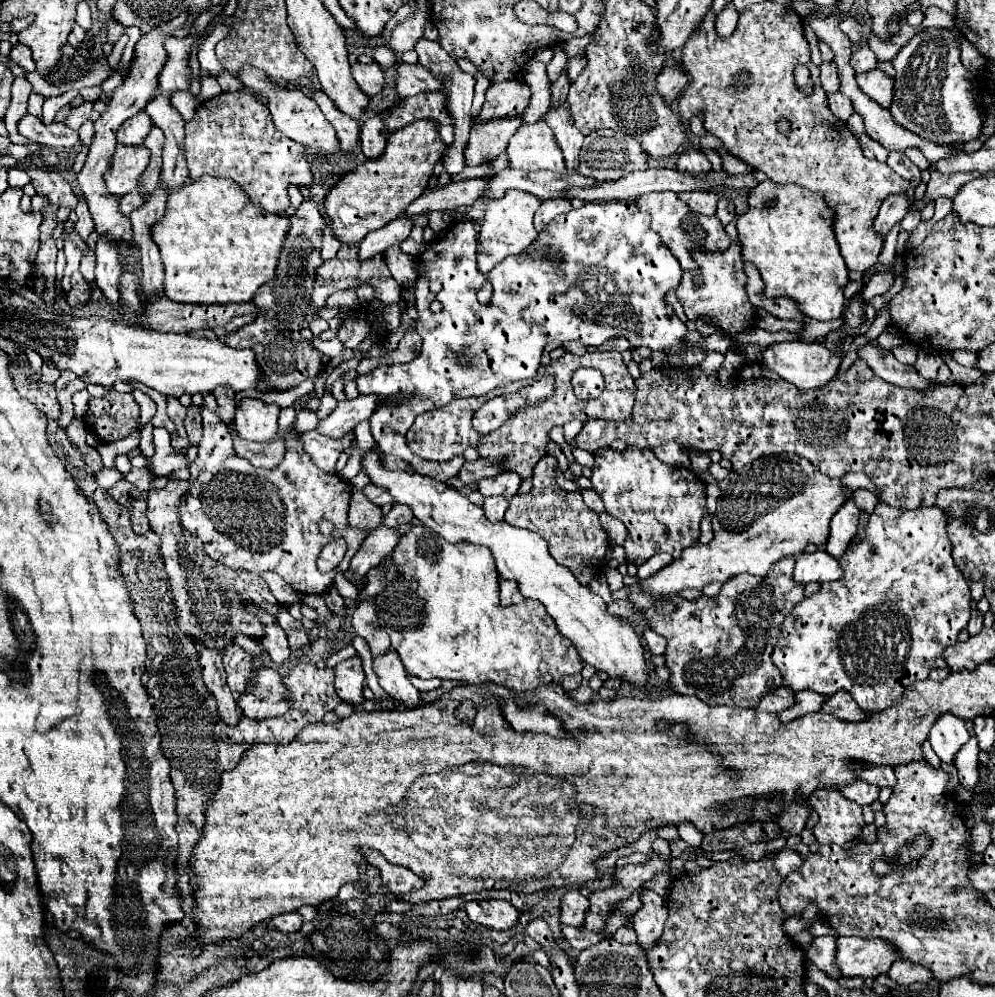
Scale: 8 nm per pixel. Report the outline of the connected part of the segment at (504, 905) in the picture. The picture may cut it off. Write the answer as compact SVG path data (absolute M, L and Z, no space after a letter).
M479 900L465 904L467 916L475 924L491 924L493 928L511 928L517 924L517 910L507 900Z

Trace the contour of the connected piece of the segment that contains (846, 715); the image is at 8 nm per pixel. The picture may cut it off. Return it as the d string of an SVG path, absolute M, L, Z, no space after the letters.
M837 692L837 694L829 696L829 700L823 704L821 710L831 714L831 716L835 716L835 718L841 718L841 720L861 720L861 718L867 718L867 712L863 712L857 706L857 702L853 702L853 696L845 694L845 692Z

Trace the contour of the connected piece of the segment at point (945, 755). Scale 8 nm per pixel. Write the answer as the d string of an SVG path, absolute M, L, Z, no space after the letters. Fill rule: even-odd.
M943 714L935 722L935 726L931 728L931 734L929 734L931 748L935 750L939 760L945 764L953 764L955 754L961 750L963 744L969 742L969 738L971 736L965 728L965 722L953 714Z

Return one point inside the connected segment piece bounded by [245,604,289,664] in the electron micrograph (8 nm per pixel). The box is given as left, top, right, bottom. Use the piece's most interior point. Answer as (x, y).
(275, 641)

